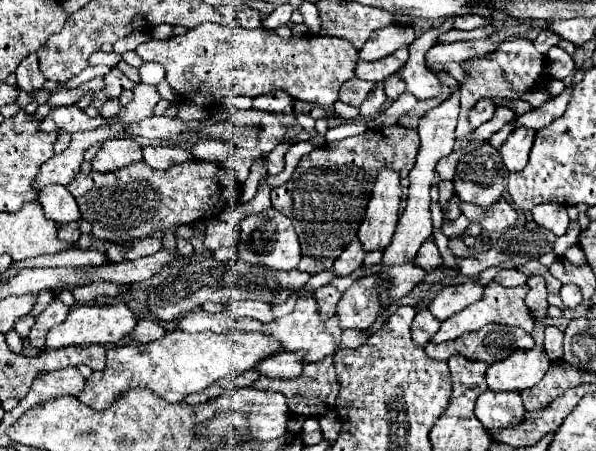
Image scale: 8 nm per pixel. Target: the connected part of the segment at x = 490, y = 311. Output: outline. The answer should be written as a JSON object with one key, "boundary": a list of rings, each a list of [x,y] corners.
{"boundary":[[[489,282],[485,286],[485,292],[483,292],[483,298],[471,306],[467,306],[465,310],[461,310],[459,314],[447,318],[445,322],[441,322],[441,328],[435,332],[435,336],[431,338],[433,344],[437,342],[449,342],[449,340],[455,340],[457,336],[463,336],[463,334],[469,334],[469,332],[475,332],[479,328],[483,328],[485,324],[509,324],[509,326],[517,326],[517,328],[523,328],[525,332],[533,332],[535,328],[535,318],[531,316],[531,310],[527,308],[525,304],[525,296],[527,296],[527,290],[529,286],[523,284],[523,286],[517,286],[517,288],[503,288],[499,286],[497,282]]]}

